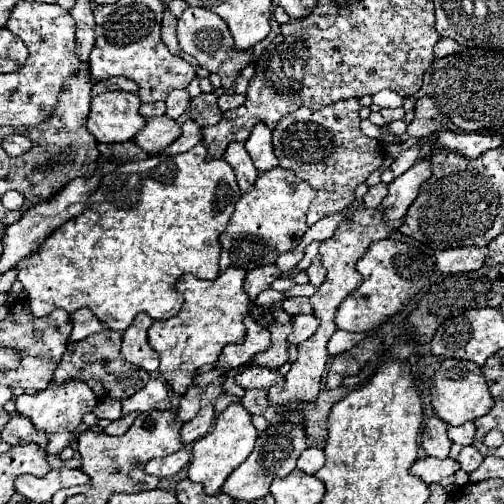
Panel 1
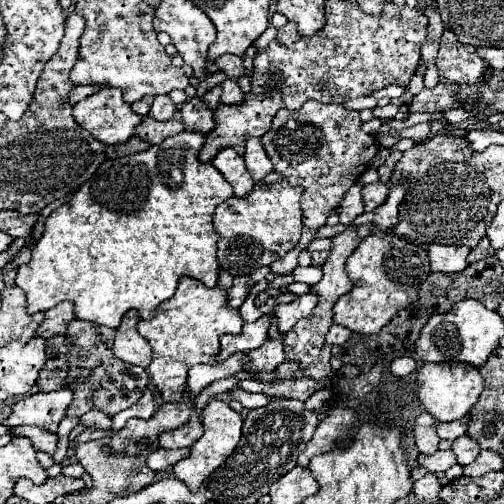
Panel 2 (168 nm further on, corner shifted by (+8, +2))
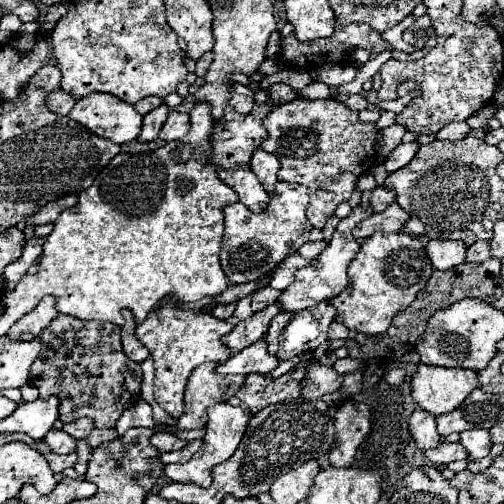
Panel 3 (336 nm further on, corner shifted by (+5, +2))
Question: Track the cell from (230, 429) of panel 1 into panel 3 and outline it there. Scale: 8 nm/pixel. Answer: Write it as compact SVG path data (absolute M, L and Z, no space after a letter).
M221 402L221 404L215 404L207 410L209 414L209 420L207 420L207 426L205 426L205 436L203 436L203 444L199 448L199 452L195 456L191 456L189 462L185 464L167 464L165 466L165 476L173 482L195 482L199 486L209 486L211 484L211 468L215 464L221 464L225 460L229 460L233 456L233 452L237 450L245 430L247 430L247 424L249 424L249 414L243 412L239 406L229 406L227 402Z

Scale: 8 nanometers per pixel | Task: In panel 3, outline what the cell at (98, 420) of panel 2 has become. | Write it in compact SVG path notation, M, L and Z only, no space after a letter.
M81 418L81 420L73 422L73 424L65 424L63 430L65 430L69 436L73 436L75 440L81 440L81 438L87 438L89 432L93 430L93 422L87 420L87 418Z

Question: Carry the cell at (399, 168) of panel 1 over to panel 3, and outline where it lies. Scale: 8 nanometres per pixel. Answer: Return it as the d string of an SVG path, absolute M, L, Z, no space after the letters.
M415 140L415 142L407 142L407 144L399 144L399 146L389 154L389 158L385 160L387 172L395 172L395 170L407 166L407 164L415 158L419 146L421 146L421 144L419 144L417 140Z

